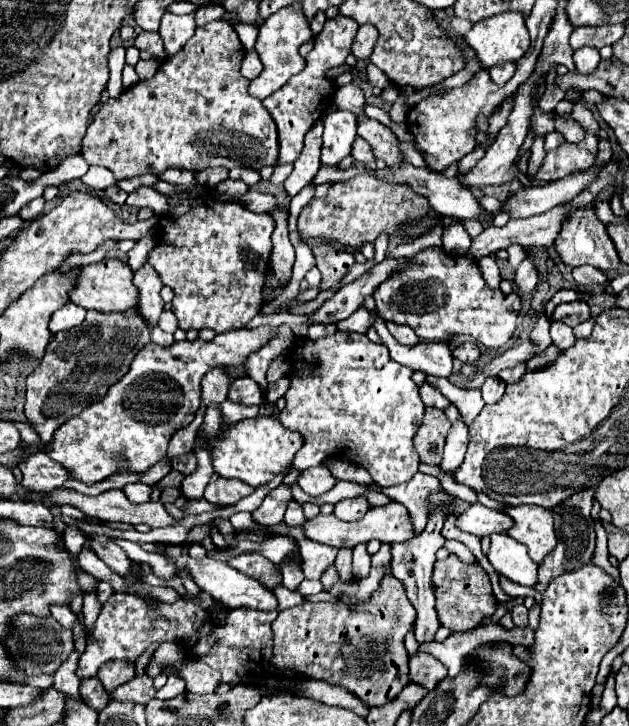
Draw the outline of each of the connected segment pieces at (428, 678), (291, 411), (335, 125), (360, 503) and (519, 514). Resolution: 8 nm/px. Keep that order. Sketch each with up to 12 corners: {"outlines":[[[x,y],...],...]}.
{"outlines":[[[432,654],[410,656],[410,680],[432,690],[448,674]],[[364,334],[300,340],[280,422],[292,468],[418,472],[412,368]],[[334,110],[324,116],[320,162],[350,156],[358,118]],[[366,496],[340,500],[334,516],[347,522],[368,512]],[[542,506],[504,510],[508,536],[540,564],[556,548],[554,512]]]}

